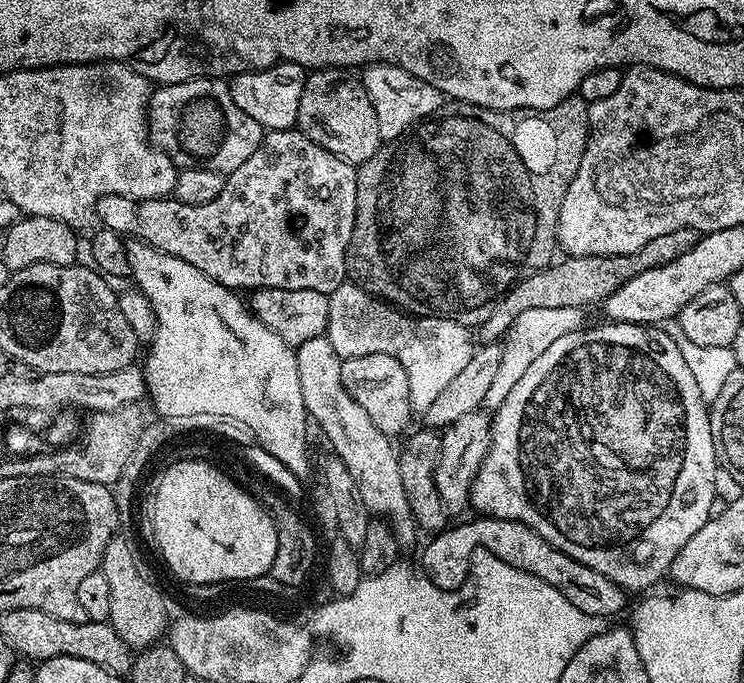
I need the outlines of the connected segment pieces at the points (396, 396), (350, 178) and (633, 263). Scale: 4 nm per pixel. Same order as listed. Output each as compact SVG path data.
M366 354L365 356L349 356L341 359L342 386L370 414L370 422L382 430L389 438L399 437L409 431L414 409L410 402L410 382L406 378L406 370L390 354Z
M283 128L280 132L269 131L260 144L260 148L254 150L254 154L250 154L250 158L246 158L246 162L242 162L242 166L238 166L238 170L227 173L222 186L222 194L218 194L218 198L214 198L210 202L187 204L175 198L131 200L125 196L110 194L96 203L94 216L97 221L101 220L99 223L103 227L109 228L111 232L116 232L121 238L141 240L149 248L165 252L174 258L182 258L182 262L190 262L190 266L202 270L202 274L206 274L214 282L233 290L281 288L282 290L318 290L331 294L339 284L345 283L348 274L348 247L350 238L354 234L354 222L356 221L356 168L347 164L342 158L330 154L330 150L318 146L318 142L314 142L305 132L296 128Z
M693 228L670 230L670 234L662 234L660 237L654 238L654 242L646 242L646 246L634 254L568 256L563 258L564 260L557 259L544 271L535 272L532 276L521 280L496 303L496 309L490 314L490 318L486 318L486 322L478 325L479 343L491 344L507 337L508 329L512 327L518 314L522 314L522 310L534 310L535 308L588 310L591 304L603 305L604 300L610 298L610 294L614 294L620 286L626 286L632 278L638 278L638 274L651 268L661 268L663 264L674 262L674 258L689 252L699 242L701 235L698 230Z

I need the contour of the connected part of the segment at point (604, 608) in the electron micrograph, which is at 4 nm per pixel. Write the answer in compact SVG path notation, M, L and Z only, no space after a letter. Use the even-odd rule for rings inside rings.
M480 516L473 522L468 536L473 540L473 545L490 550L490 554L502 558L506 566L514 566L526 574L534 574L534 578L542 578L542 582L557 588L567 600L578 606L578 610L586 614L611 618L624 608L624 599L626 599L624 589L610 582L610 578L598 574L598 570L590 570L590 566L570 558L570 554L558 550L550 542L546 542L546 538L539 536L533 528L519 524L517 520Z

